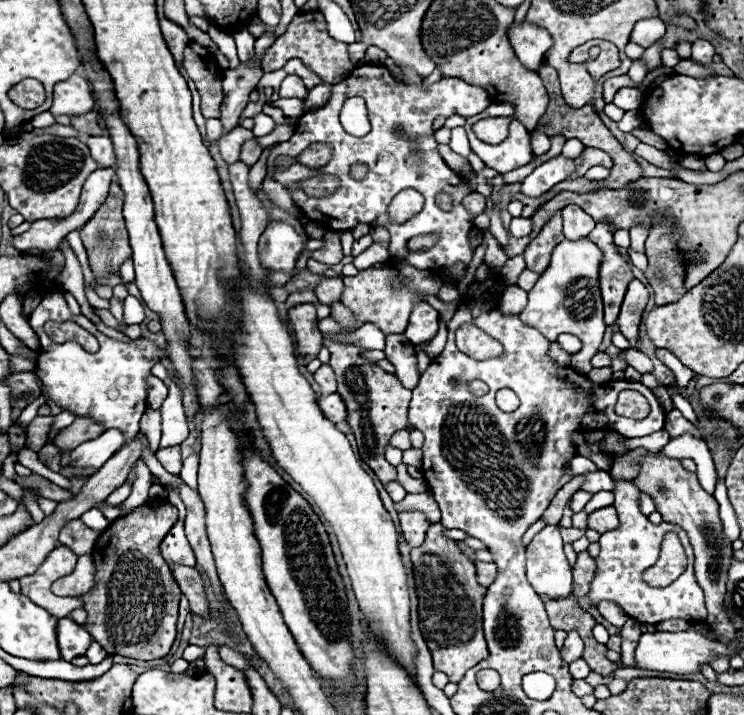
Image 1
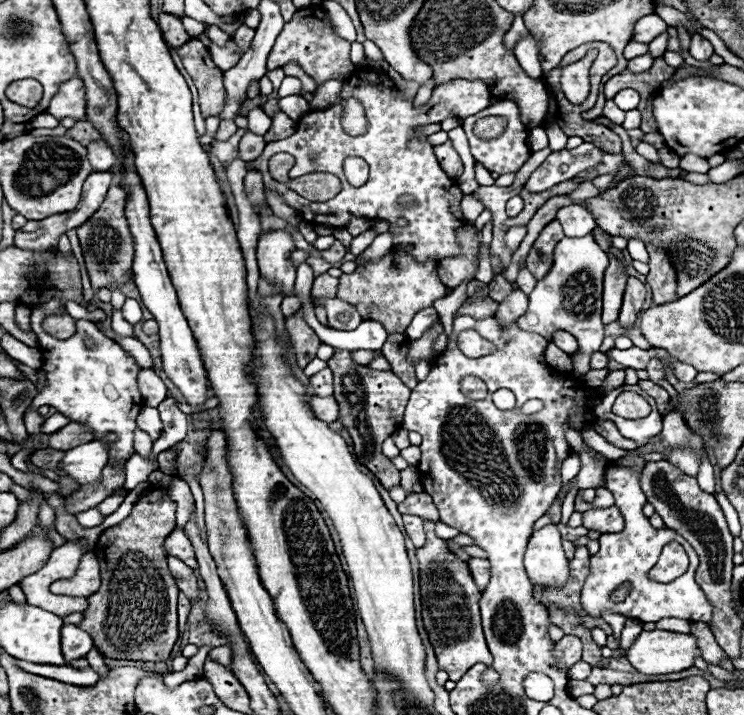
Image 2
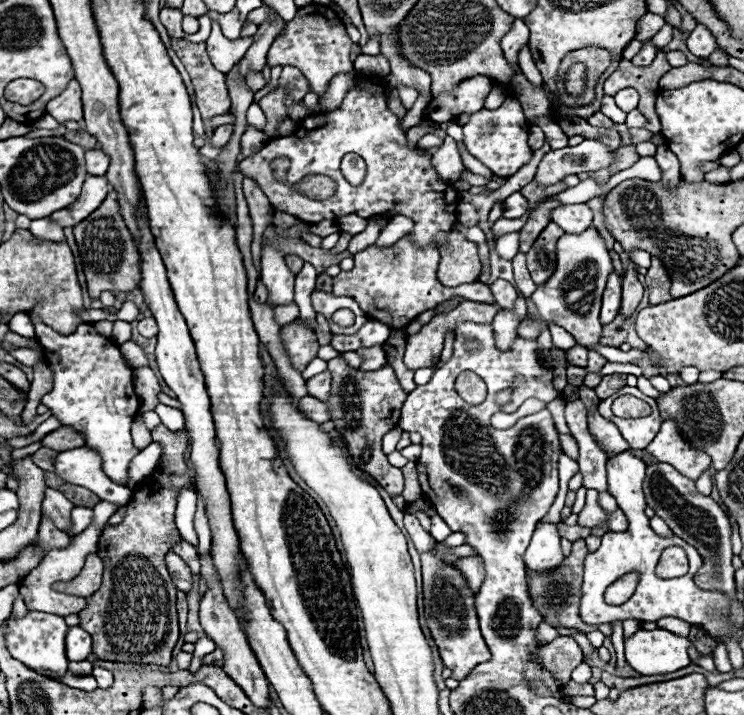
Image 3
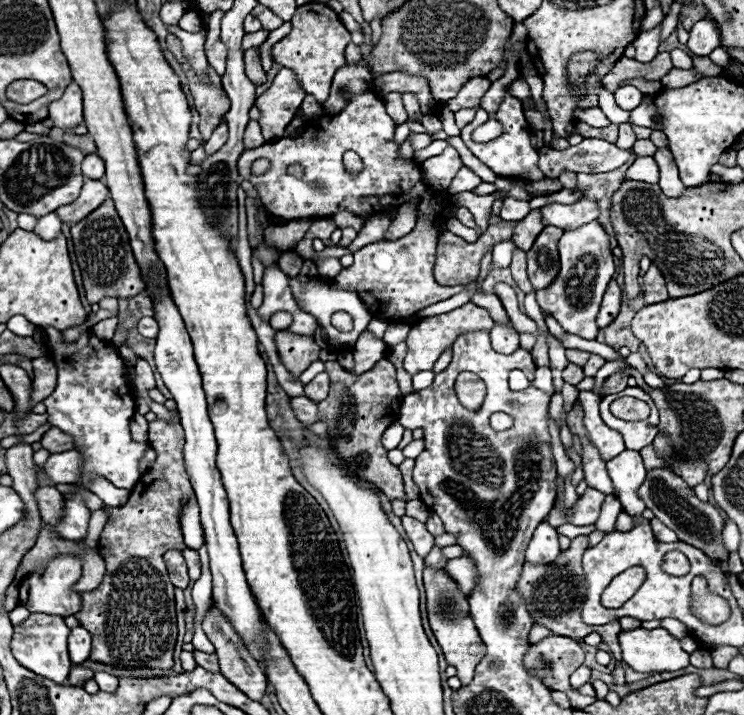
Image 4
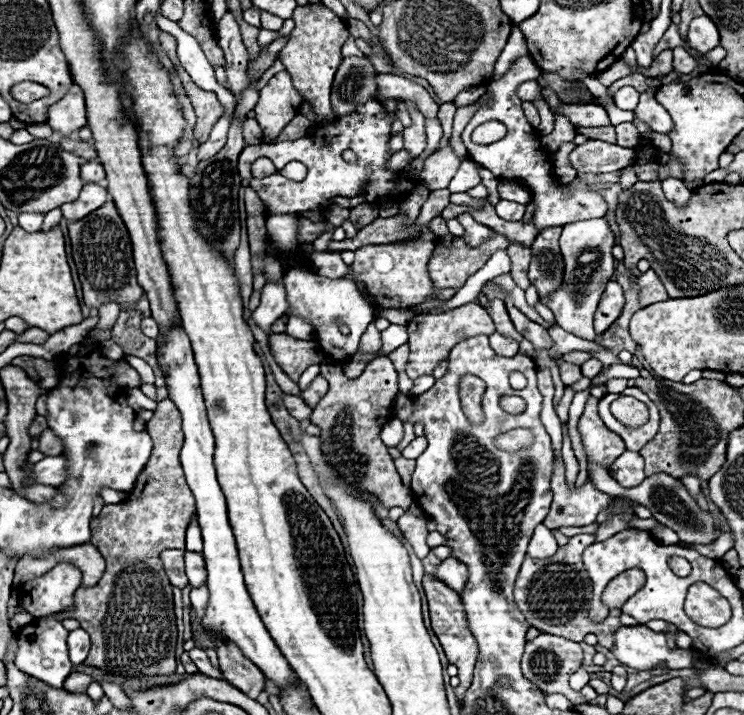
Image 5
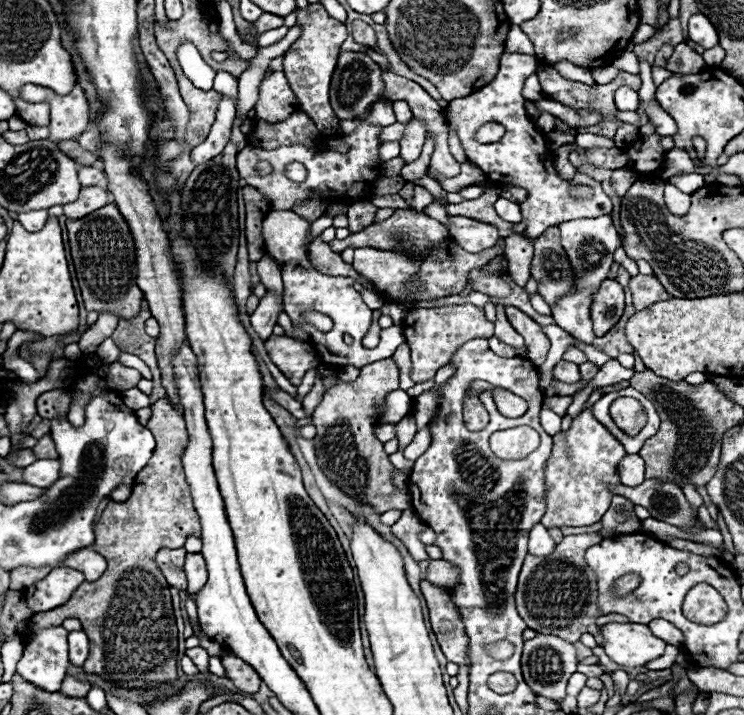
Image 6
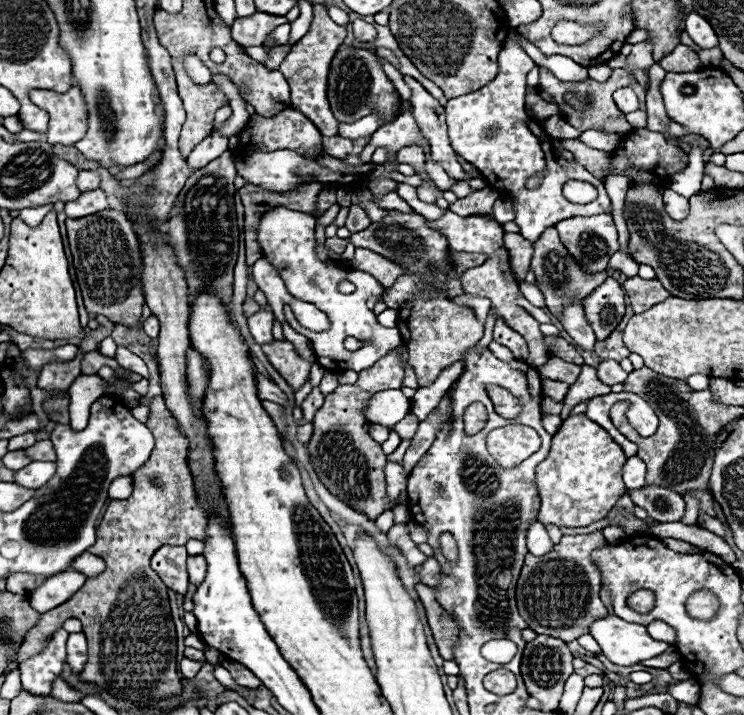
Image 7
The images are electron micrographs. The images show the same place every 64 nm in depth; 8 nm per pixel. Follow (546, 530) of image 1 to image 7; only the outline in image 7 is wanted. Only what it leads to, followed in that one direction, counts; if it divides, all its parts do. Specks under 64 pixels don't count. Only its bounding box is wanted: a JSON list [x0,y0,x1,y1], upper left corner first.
[526,522,552,556]

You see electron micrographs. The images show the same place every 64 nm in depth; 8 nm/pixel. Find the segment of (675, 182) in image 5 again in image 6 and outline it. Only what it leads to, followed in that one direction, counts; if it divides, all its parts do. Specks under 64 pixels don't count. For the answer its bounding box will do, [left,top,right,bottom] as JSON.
[664,184,690,216]

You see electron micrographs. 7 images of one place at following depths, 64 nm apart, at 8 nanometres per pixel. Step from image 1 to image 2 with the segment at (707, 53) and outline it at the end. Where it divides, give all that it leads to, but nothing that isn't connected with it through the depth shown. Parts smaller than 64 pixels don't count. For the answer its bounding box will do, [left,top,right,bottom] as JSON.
[690,34,714,60]

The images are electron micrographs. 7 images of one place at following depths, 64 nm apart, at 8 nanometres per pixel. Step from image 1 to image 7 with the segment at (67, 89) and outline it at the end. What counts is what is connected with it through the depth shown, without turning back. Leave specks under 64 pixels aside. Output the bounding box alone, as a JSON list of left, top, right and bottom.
[30,86,88,146]

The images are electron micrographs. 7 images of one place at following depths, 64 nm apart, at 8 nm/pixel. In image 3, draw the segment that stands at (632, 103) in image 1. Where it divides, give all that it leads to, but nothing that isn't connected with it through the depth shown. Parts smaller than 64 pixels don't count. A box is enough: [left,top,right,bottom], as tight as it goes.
[614,88,638,112]

